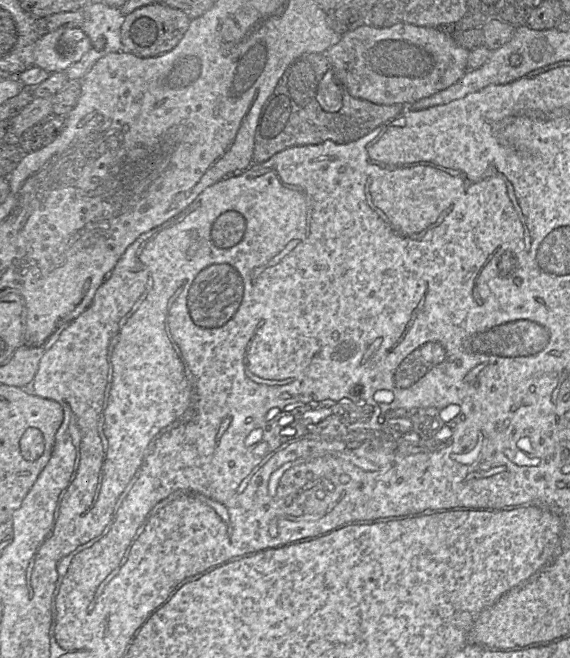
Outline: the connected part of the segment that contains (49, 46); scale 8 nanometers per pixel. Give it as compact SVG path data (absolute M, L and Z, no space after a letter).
M59 28L40 36L33 50L34 66L48 73L64 72L91 48L89 37L80 28Z

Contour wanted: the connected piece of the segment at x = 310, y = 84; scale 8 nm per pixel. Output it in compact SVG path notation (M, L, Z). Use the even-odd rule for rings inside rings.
M304 53L288 65L262 107L254 135L252 163L262 163L292 146L314 145L326 140L355 141L402 110L403 105L380 105L352 97L336 80L325 54Z

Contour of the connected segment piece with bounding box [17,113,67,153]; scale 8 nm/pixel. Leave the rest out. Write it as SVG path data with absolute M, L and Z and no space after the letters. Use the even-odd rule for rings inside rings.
M50 113L21 135L18 146L24 153L34 152L50 144L64 129L67 115Z

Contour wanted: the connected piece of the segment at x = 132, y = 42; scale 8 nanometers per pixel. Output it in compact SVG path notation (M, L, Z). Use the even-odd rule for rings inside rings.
M163 3L140 7L125 16L121 26L122 51L141 58L150 58L172 50L188 29L190 19L183 10L170 8Z

